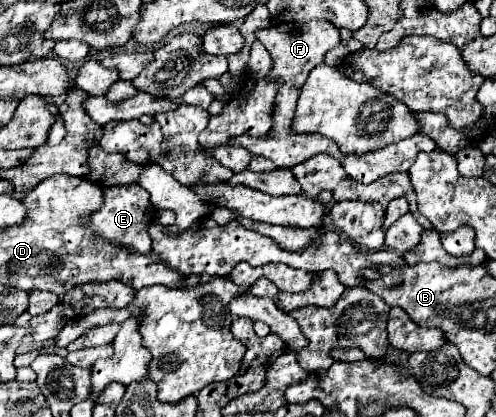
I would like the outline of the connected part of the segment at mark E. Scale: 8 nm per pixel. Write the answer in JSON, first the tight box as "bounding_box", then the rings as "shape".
{"bounding_box":[88,184,154,254],"shape":[[[128,184],[128,186],[110,186],[104,188],[104,204],[88,216],[88,228],[104,238],[110,244],[118,244],[122,248],[148,254],[152,250],[152,240],[148,236],[146,224],[152,222],[154,216],[154,206],[150,202],[150,194],[138,186],[138,184]]]}

